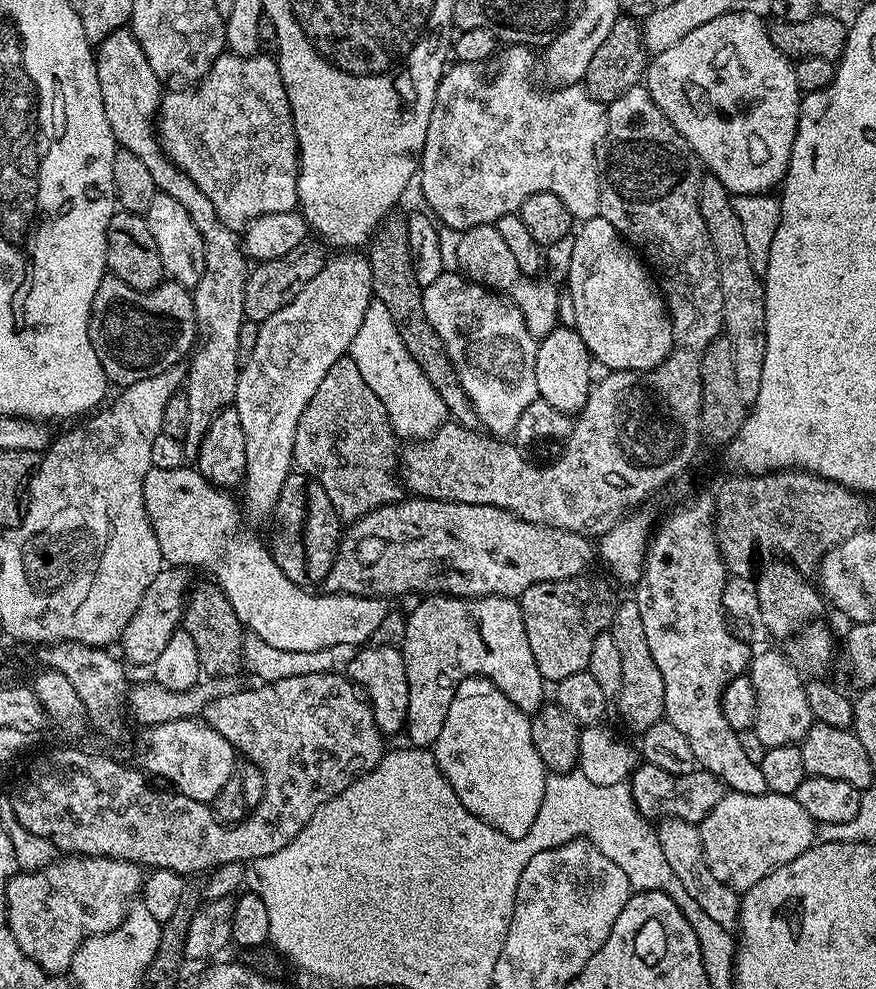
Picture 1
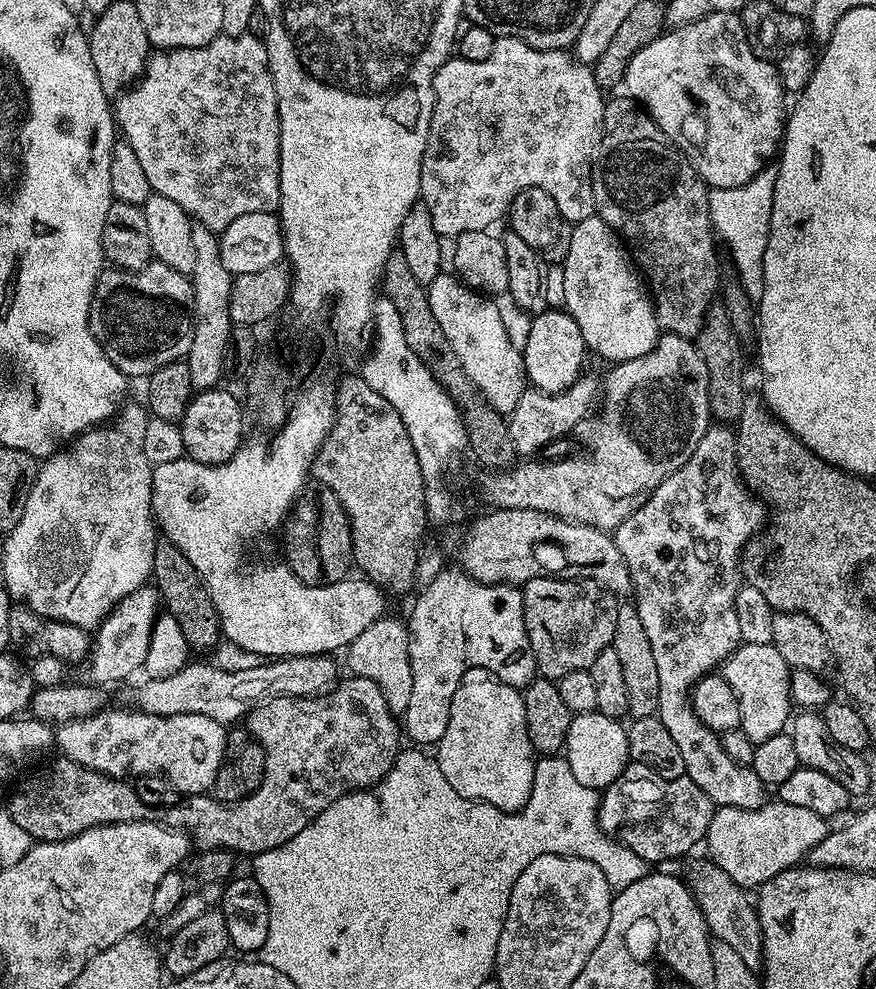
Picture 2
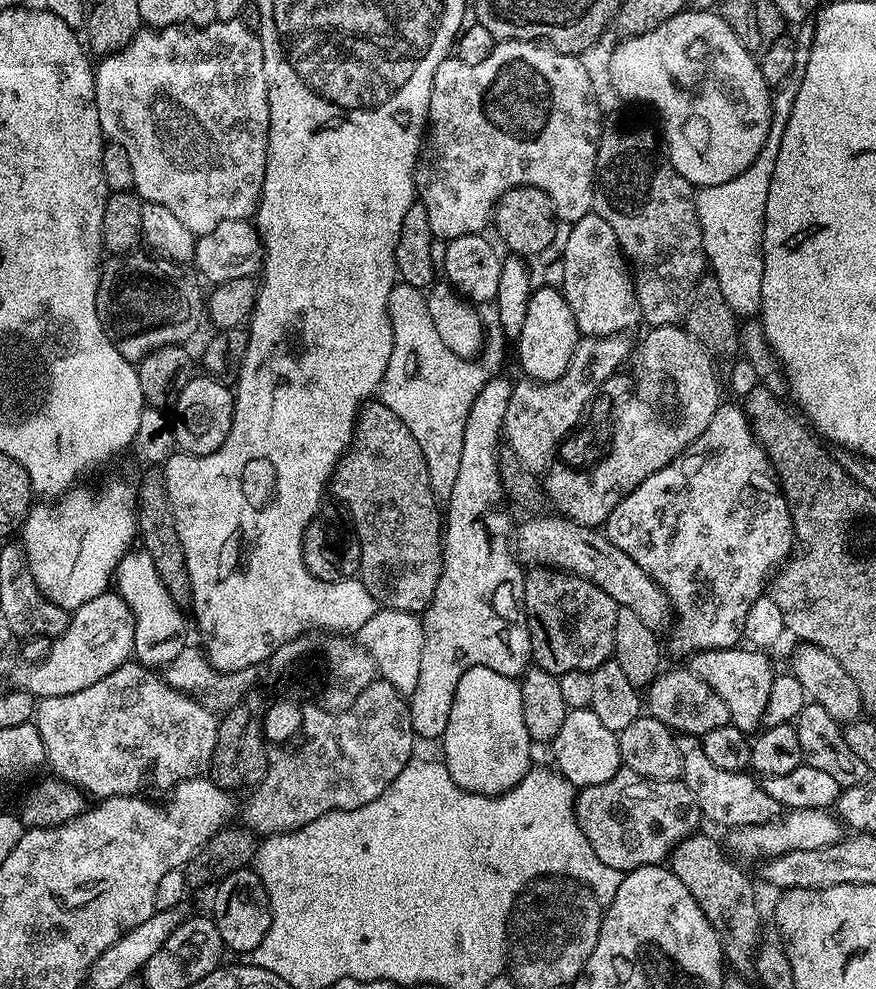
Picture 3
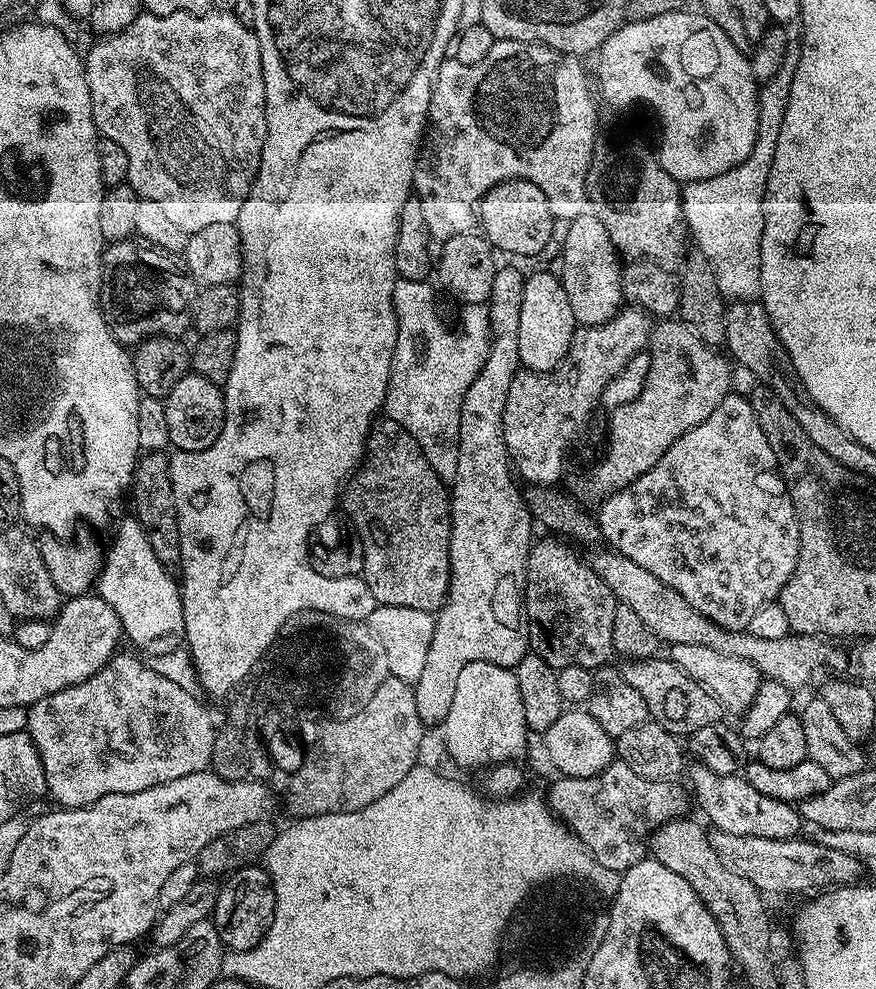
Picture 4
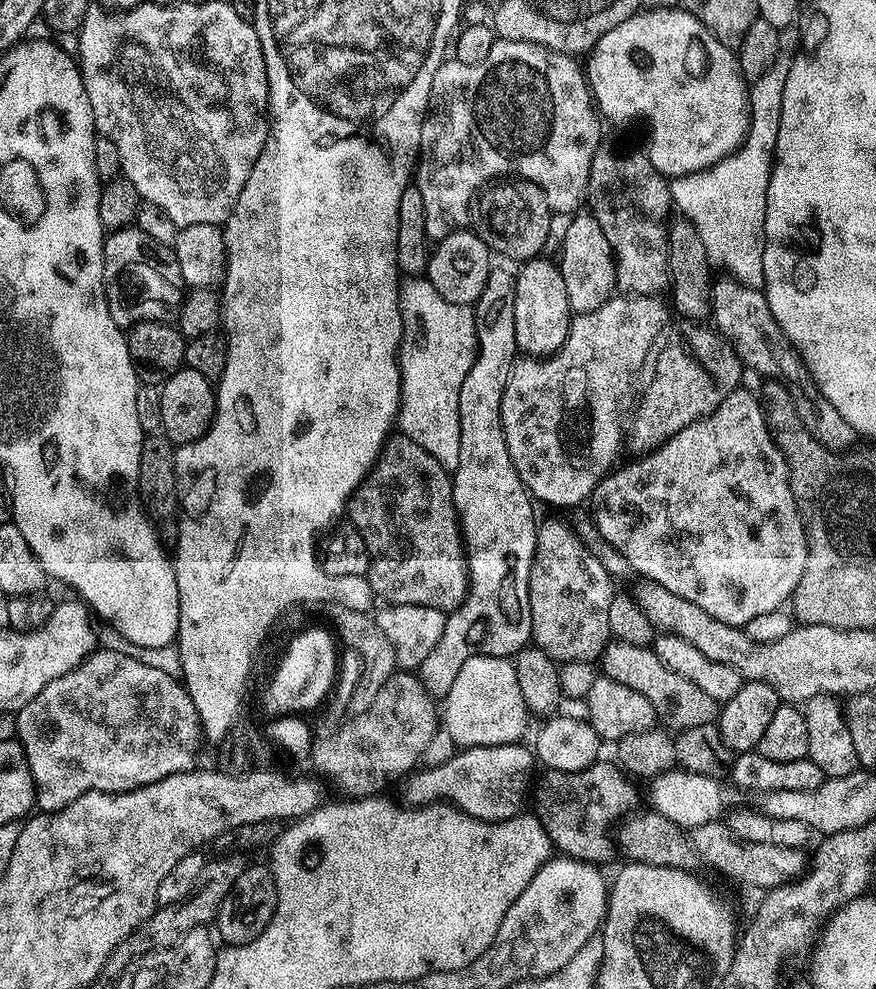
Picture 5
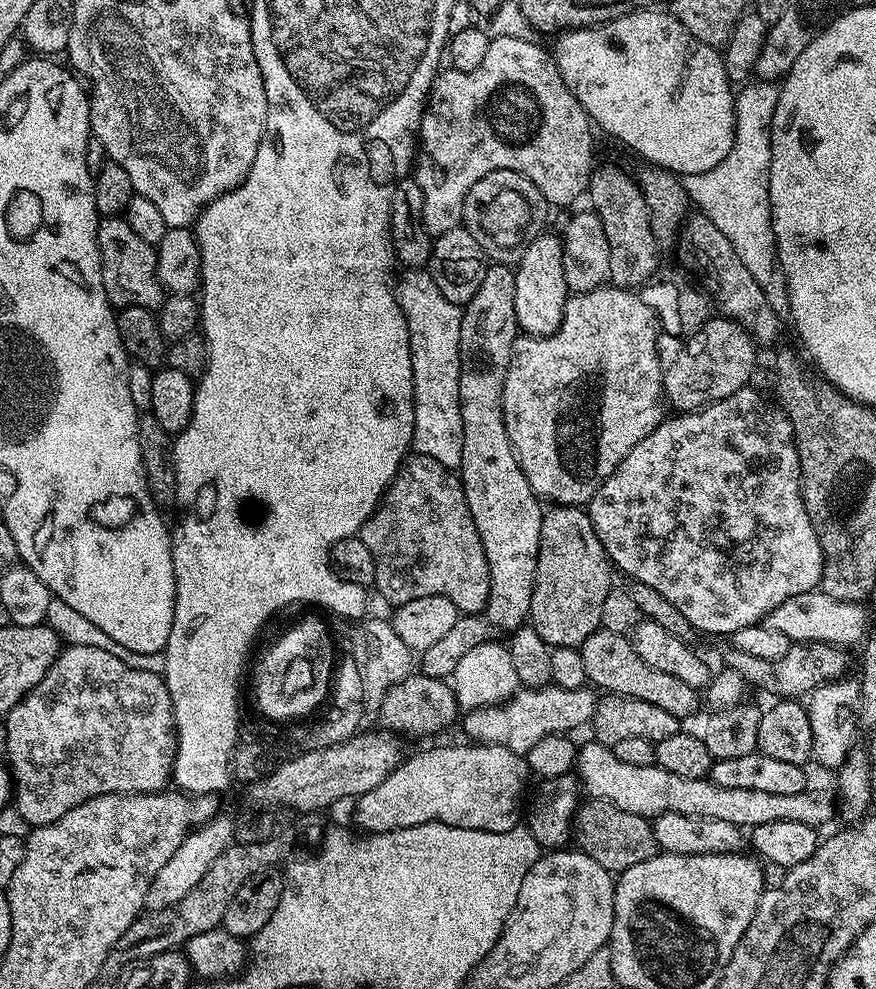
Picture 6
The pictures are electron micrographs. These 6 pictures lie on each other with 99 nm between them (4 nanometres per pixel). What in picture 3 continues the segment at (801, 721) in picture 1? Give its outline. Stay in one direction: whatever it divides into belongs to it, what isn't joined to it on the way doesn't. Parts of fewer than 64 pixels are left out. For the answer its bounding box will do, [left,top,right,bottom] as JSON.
[690,646,774,734]

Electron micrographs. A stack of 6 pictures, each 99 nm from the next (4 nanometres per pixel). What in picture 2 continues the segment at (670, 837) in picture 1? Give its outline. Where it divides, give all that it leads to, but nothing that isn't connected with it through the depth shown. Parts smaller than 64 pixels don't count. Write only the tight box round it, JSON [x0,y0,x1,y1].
[686,859,764,973]

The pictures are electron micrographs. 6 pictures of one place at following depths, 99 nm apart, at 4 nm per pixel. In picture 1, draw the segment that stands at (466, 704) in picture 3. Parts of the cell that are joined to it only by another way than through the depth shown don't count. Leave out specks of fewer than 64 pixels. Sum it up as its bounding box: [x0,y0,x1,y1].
[434,676,550,836]

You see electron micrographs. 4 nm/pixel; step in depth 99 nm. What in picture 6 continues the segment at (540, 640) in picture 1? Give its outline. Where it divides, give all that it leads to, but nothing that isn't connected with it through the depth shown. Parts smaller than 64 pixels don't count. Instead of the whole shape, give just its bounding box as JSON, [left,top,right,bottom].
[528,504,614,648]

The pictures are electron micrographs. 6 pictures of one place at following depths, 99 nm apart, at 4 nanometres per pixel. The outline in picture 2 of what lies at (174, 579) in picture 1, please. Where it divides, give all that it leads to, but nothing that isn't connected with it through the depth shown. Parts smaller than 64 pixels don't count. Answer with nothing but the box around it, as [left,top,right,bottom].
[87,586,162,686]

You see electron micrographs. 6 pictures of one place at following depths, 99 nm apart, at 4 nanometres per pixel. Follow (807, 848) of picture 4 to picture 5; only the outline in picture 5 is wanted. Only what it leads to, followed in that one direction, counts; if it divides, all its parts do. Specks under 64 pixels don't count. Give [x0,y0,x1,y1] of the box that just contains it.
[687,820,806,890]

